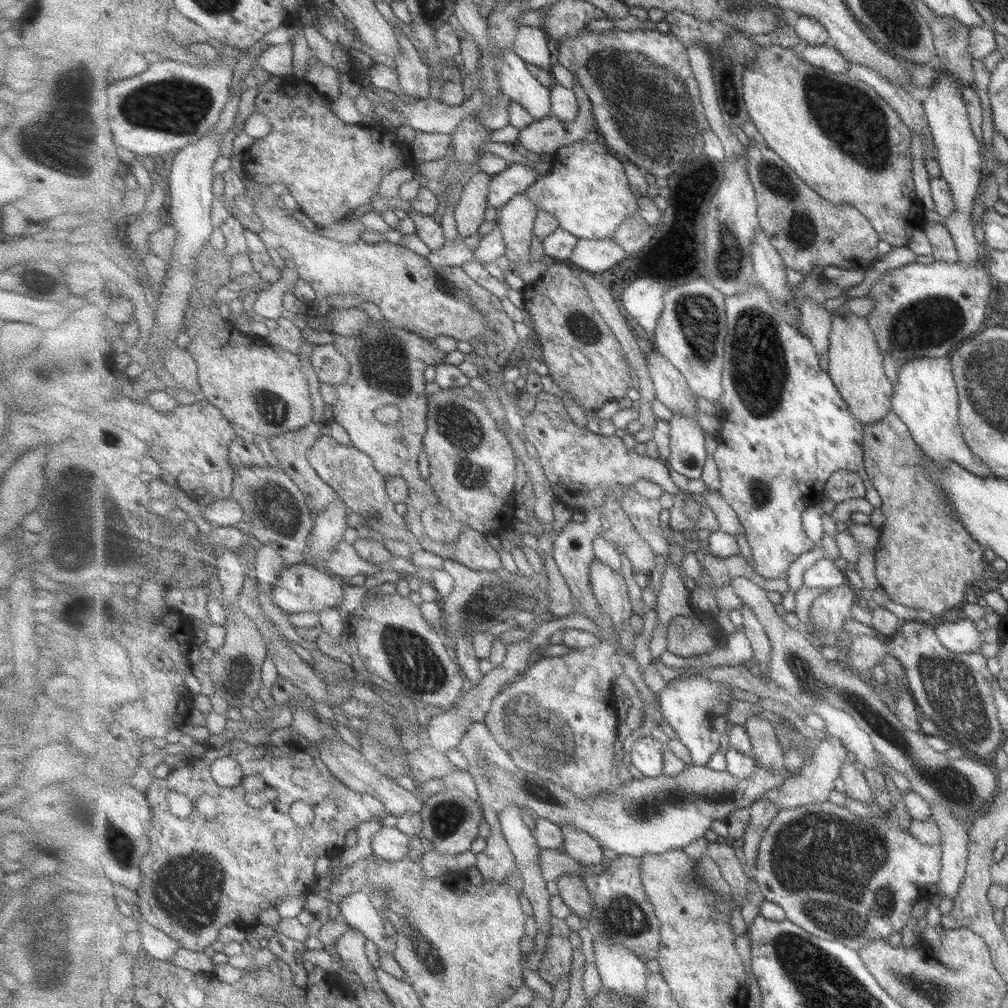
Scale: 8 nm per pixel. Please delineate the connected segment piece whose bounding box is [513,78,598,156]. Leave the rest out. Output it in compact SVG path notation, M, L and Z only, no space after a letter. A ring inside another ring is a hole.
M575 79L573 91L577 94L580 104L578 117L571 122L561 122L555 117L545 117L535 121L531 126L519 130L513 145L520 145L529 152L547 153L553 156L561 147L583 141L587 132L595 131L597 123L592 108L592 100L579 86Z

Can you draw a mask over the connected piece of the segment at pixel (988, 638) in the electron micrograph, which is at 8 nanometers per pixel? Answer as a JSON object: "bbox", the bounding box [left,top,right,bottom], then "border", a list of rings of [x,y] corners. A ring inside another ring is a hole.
{"bbox":[936,618,999,654],"border":[[[945,618],[936,631],[939,640],[952,650],[952,654],[977,653],[983,644],[999,640],[997,628],[987,627],[981,631],[975,621],[967,618]]]}

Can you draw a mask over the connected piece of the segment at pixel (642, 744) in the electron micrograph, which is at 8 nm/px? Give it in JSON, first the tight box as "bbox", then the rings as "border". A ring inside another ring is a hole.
{"bbox":[627,734,667,778],"border":[[[647,734],[636,739],[627,759],[644,777],[656,778],[663,775],[664,751],[667,749],[665,739],[655,739]]]}

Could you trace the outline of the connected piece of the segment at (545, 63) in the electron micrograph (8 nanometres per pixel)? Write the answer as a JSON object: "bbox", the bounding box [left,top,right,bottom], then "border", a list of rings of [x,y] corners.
{"bbox":[512,25,551,71],"border":[[[521,25],[514,34],[512,46],[515,52],[527,63],[551,71],[549,36],[540,26]]]}

